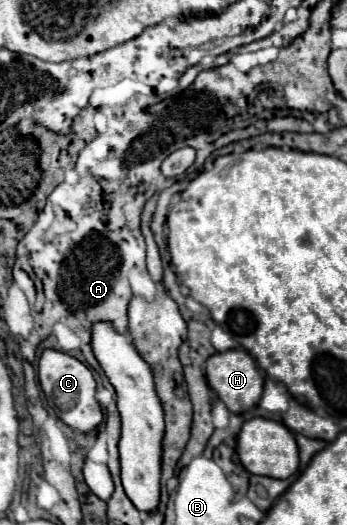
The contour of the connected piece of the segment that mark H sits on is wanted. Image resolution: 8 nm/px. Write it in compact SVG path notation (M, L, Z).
M226 350L226 352L216 352L206 360L206 380L210 388L218 394L218 398L226 404L226 408L234 414L242 414L254 404L258 404L262 396L262 386L264 386L264 374L256 366L254 358L242 350Z

